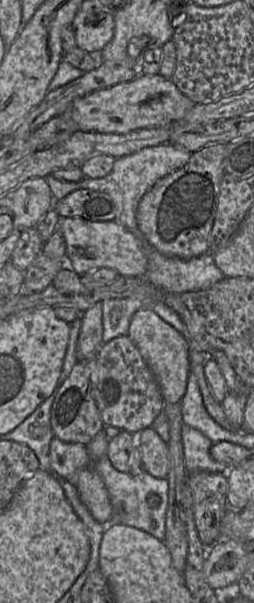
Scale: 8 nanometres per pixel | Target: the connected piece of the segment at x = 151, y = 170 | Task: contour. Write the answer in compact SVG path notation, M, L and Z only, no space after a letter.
M171 142L145 147L133 154L117 158L109 174L102 178L88 179L88 183L83 185L83 189L109 194L116 206L115 220L130 231L142 244L142 242L148 241L137 224L137 209L140 200L161 178L185 166L191 155L192 153L184 146Z

